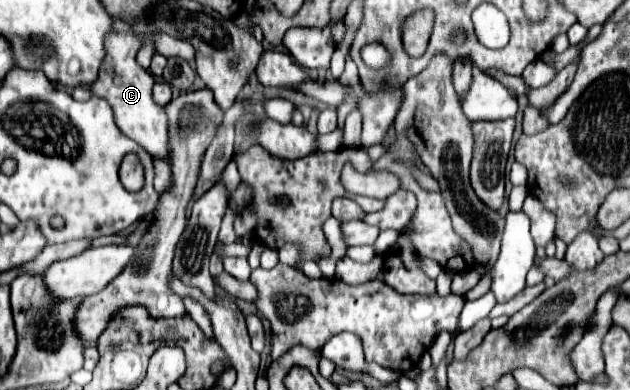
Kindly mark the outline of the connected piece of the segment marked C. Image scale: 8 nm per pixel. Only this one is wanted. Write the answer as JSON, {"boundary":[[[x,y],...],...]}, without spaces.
{"boundary":[[[110,31],[106,35],[106,59],[102,61],[102,71],[98,71],[98,79],[90,85],[90,91],[110,103],[114,109],[114,119],[120,131],[134,139],[148,153],[166,159],[168,157],[168,125],[166,113],[152,99],[154,77],[136,63],[136,53],[142,47],[146,35],[138,35],[134,31]]]}

